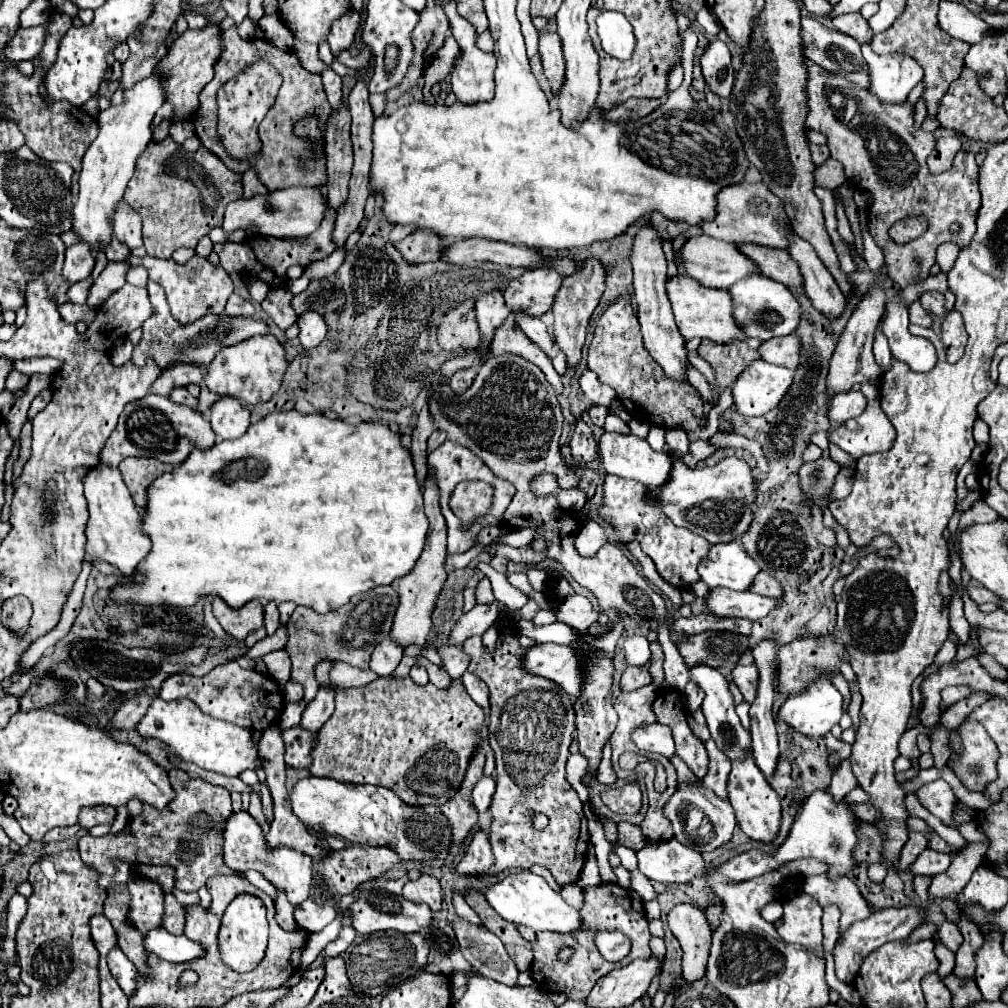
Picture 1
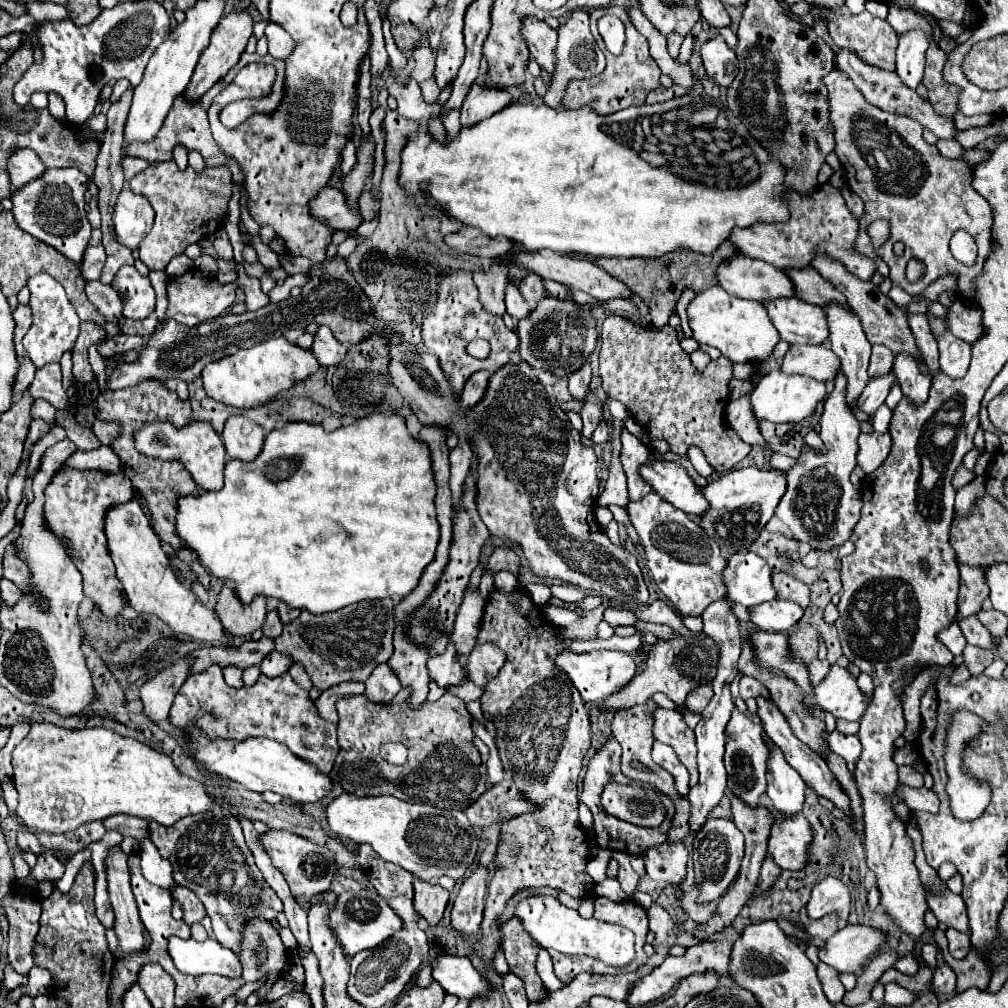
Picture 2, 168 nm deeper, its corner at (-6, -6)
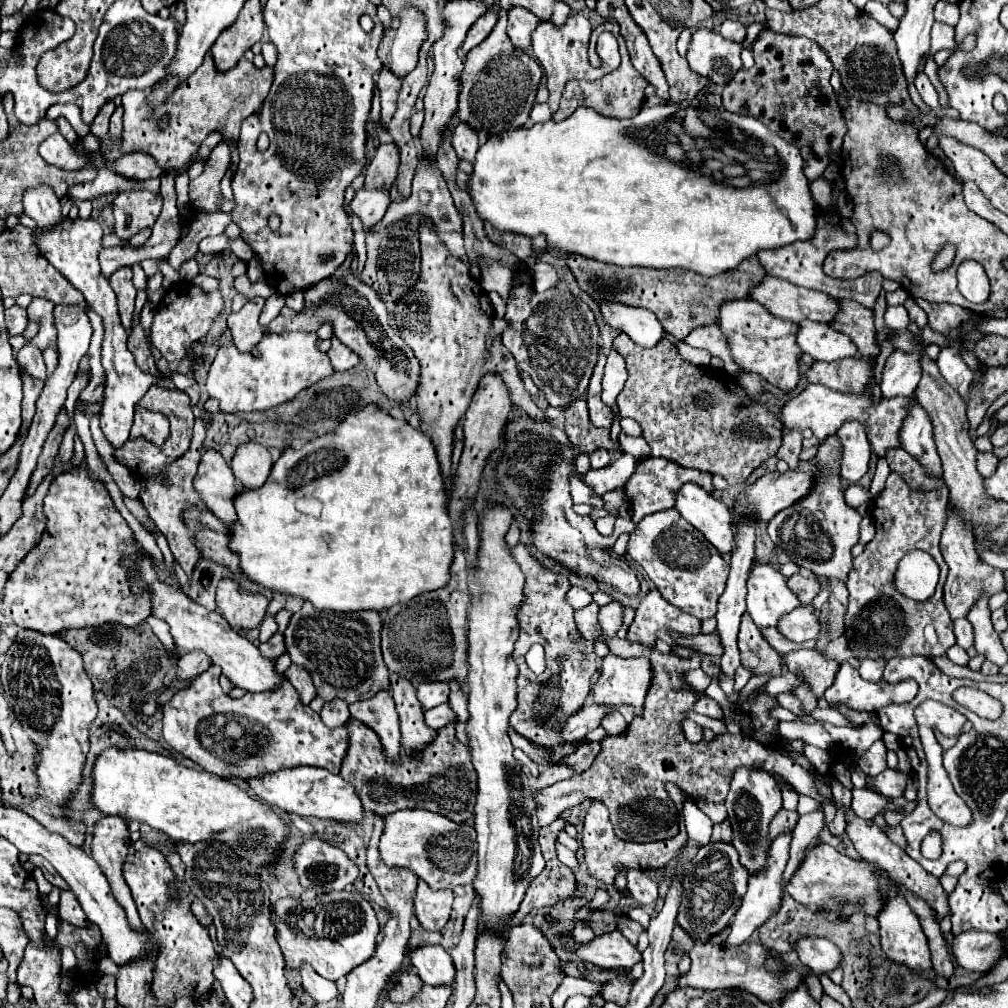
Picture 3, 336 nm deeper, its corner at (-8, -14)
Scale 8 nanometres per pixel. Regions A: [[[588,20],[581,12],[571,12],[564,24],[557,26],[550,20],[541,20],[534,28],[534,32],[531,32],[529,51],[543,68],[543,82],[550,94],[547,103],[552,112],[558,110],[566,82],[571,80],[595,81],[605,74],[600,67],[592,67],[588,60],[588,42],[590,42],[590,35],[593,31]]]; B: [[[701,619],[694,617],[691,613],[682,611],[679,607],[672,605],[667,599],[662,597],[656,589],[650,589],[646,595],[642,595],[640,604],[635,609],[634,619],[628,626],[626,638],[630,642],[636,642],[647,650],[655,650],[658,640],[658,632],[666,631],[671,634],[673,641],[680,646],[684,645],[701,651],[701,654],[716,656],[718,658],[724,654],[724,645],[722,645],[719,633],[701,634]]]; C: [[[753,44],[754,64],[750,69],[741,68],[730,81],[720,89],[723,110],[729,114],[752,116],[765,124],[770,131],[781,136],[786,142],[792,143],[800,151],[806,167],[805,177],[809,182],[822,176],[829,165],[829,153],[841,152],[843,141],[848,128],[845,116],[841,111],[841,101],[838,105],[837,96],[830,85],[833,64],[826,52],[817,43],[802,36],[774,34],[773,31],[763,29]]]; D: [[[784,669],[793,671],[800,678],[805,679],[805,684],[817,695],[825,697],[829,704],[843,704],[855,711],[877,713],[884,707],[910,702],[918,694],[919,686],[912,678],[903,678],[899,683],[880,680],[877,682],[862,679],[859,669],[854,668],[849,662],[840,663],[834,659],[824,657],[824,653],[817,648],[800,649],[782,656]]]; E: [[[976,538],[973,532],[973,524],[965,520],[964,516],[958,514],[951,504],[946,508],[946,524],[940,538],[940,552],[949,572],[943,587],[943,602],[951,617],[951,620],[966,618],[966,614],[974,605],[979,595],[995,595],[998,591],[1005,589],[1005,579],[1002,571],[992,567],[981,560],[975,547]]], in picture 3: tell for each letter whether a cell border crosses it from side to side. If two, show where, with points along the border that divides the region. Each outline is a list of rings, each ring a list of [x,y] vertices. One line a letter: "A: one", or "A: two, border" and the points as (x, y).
A: one
B: two, border (671, 634), (673, 632), (680, 636), (700, 634)
C: one
D: two, border (841, 663), (835, 672), (831, 684), (824, 691), (824, 695)
E: one

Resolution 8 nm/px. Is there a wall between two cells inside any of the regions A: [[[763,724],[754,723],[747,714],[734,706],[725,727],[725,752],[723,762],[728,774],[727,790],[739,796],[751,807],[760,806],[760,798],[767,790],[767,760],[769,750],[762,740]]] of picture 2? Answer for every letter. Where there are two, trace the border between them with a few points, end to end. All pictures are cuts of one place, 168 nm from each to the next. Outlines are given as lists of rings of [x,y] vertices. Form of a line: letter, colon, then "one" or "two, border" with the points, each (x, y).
A: one

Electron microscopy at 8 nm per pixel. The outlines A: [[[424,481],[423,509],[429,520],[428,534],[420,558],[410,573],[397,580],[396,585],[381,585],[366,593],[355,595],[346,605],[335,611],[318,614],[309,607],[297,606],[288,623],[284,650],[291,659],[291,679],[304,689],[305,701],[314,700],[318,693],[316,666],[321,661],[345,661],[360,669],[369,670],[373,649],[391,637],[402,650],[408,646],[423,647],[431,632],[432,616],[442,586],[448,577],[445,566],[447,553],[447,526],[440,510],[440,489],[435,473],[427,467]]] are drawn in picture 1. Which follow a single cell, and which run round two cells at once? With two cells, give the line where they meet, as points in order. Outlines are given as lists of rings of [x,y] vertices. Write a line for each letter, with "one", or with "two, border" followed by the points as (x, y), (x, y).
A: two, border (396, 585), (398, 603), (393, 613), (389, 636)

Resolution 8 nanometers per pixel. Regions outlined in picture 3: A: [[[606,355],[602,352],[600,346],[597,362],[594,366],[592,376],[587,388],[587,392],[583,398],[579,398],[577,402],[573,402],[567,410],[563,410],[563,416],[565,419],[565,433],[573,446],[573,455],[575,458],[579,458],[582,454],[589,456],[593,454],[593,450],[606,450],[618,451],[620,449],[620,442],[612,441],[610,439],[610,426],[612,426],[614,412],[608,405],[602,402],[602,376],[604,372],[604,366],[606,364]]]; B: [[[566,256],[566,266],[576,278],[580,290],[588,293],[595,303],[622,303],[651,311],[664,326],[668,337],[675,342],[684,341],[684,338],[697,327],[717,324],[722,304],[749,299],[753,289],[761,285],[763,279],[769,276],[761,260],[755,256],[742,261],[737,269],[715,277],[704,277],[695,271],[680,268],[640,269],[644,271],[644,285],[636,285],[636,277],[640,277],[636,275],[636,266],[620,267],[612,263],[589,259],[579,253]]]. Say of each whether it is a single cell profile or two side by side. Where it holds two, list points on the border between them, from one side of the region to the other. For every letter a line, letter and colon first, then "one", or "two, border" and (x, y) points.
A: two, border (585, 397), (588, 419), (597, 427), (609, 428)
B: one

